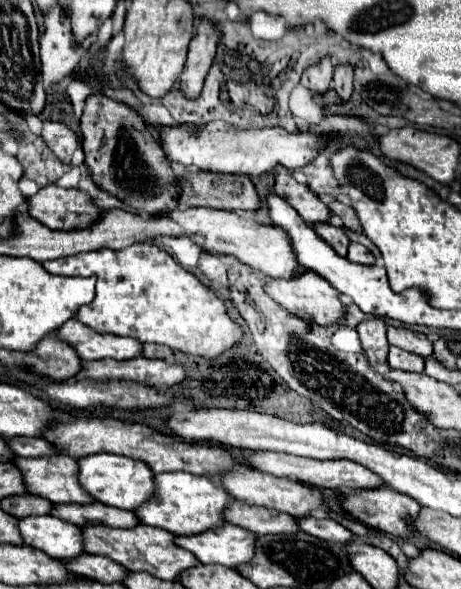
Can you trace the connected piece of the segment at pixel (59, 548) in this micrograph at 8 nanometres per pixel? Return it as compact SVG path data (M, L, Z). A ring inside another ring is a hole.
M26 516L18 518L18 530L26 546L42 550L52 558L66 560L84 552L82 532L70 522L62 522L50 516Z

